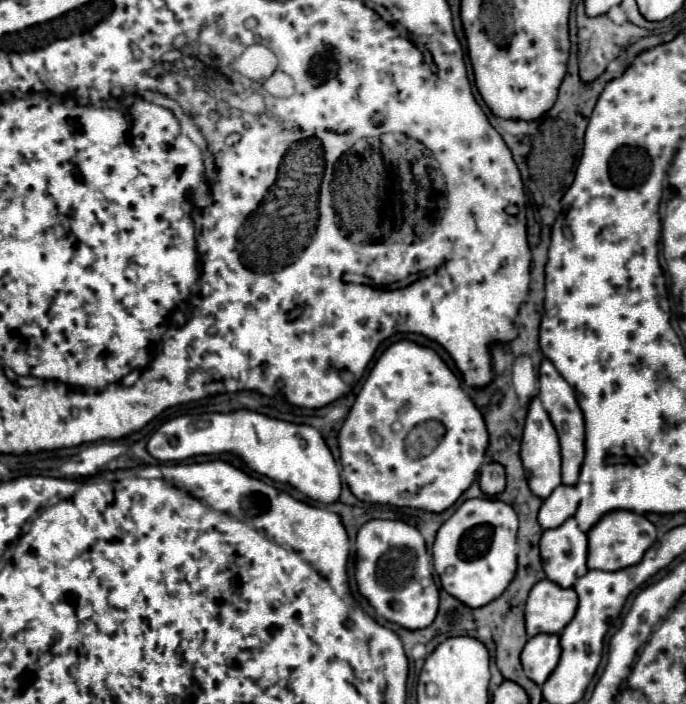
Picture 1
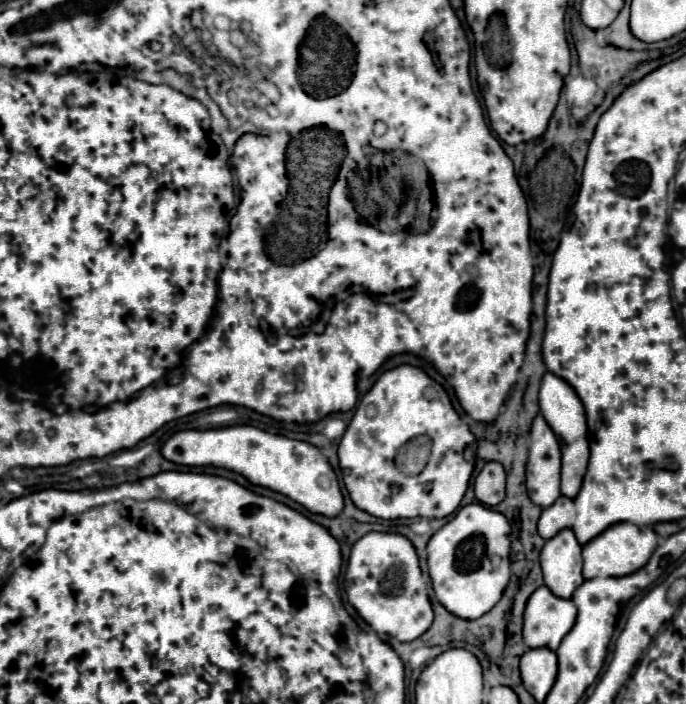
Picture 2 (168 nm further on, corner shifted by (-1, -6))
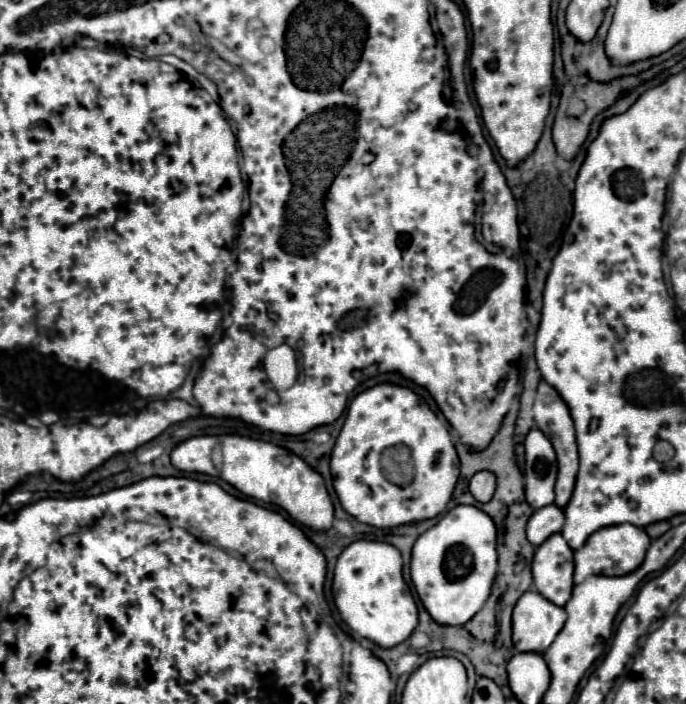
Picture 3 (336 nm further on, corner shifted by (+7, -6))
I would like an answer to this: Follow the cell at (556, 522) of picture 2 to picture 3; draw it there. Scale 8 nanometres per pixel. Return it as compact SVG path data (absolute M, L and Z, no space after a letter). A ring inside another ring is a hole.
M546 505L542 509L536 509L526 525L528 541L532 541L534 547L544 543L552 533L558 533L564 525L564 511L558 505Z

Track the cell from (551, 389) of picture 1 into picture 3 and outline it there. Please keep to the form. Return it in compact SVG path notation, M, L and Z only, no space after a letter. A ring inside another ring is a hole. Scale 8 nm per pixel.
M540 381L532 411L534 411L536 427L550 439L558 455L558 481L556 481L556 501L554 503L560 507L566 507L574 491L574 481L578 473L578 445L576 445L576 433L574 433L574 421L570 417L570 409L554 387L550 387L546 381Z

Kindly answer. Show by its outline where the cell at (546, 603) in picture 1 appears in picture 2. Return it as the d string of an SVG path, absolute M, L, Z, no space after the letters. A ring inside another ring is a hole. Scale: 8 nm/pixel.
M546 585L536 589L524 611L524 643L556 651L576 621L576 605L556 597Z

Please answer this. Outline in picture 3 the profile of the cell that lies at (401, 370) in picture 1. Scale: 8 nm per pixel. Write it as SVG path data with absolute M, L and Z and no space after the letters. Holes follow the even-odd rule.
M392 383L374 385L352 399L344 427L336 439L336 445L332 449L332 459L330 459L330 471L332 471L334 489L340 499L340 505L358 521L374 527L396 527L396 525L432 519L440 515L452 497L454 485L460 475L458 467L460 467L460 459L446 425L438 419L434 411L430 411L428 403L418 393L414 393L410 387L392 385ZM398 443L404 443L412 449L412 457L418 467L416 477L406 487L392 485L382 477L382 471L380 471L380 453L388 445L398 445Z

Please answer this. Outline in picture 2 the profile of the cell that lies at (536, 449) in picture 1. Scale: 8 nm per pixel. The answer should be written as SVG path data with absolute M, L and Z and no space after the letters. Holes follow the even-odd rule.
M542 415L534 419L530 431L526 487L530 499L540 507L548 507L560 497L560 443Z

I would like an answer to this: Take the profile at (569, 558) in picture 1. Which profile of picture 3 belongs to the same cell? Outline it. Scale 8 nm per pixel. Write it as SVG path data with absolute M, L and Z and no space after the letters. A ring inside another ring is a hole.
M560 533L548 537L540 547L536 547L532 561L534 587L554 605L564 605L572 593L572 549Z

